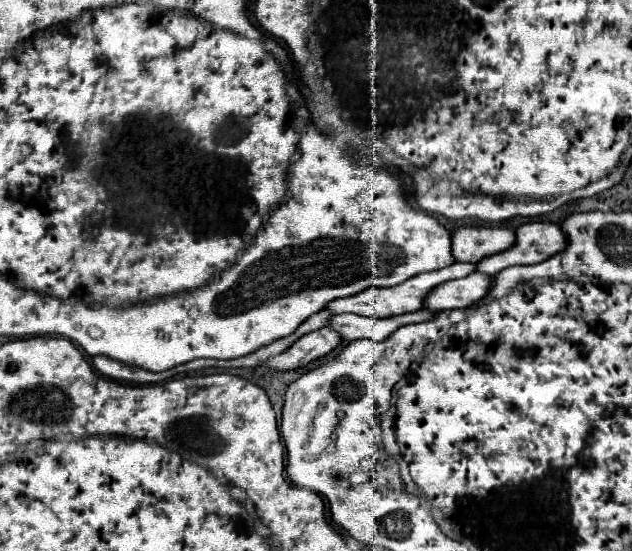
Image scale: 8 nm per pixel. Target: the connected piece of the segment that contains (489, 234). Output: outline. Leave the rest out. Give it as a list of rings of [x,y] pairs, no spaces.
[[[463,225],[453,231],[451,249],[455,261],[477,263],[483,257],[501,253],[515,243],[515,233],[505,227]]]

